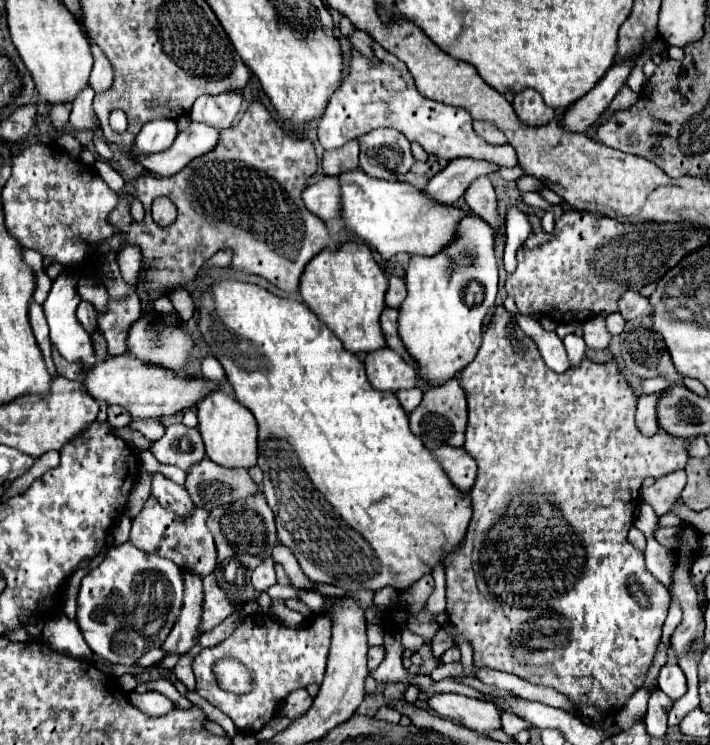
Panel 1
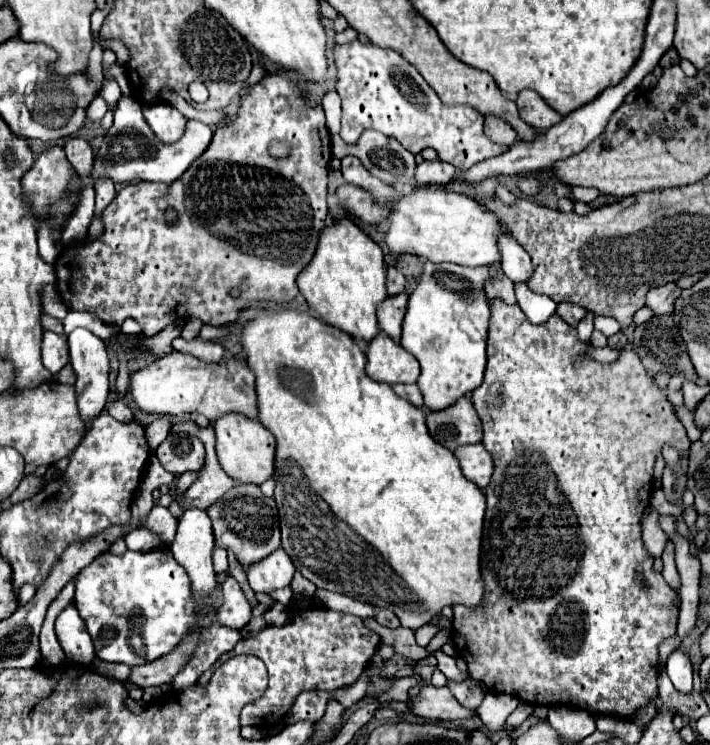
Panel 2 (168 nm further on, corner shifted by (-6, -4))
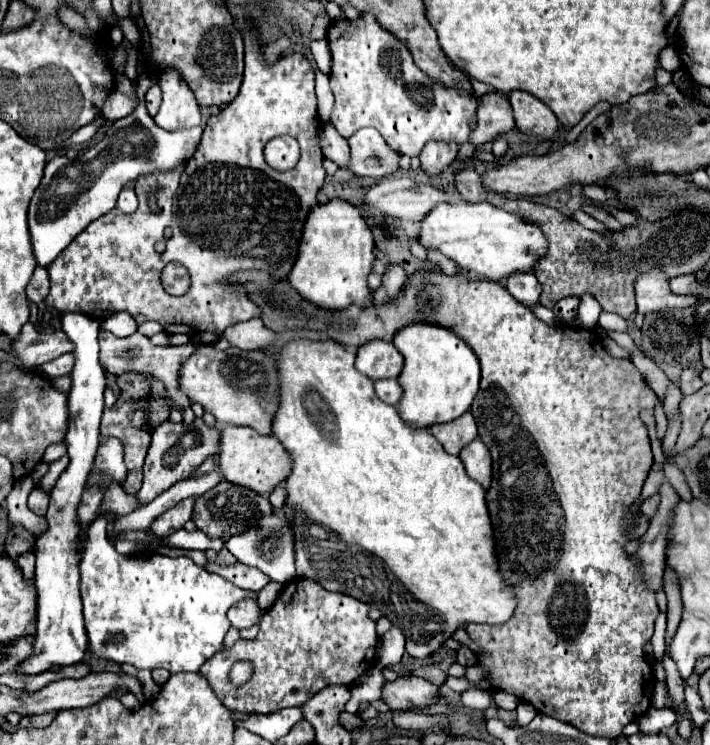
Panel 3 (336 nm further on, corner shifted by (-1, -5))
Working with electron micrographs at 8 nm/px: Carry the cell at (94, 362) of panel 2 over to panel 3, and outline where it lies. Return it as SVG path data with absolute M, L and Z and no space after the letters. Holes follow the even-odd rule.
M78 311L62 315L62 331L74 343L76 365L72 371L72 391L68 395L70 405L70 423L66 433L66 445L70 455L70 465L58 477L52 493L50 507L46 513L48 531L36 539L36 564L34 585L38 589L38 633L36 633L36 651L28 663L20 663L16 673L20 675L38 675L54 665L74 665L80 663L88 645L82 603L80 603L80 559L82 551L76 551L76 535L84 535L76 523L76 505L80 505L80 495L88 483L96 449L100 445L100 419L104 411L104 369L98 361L98 331L100 323Z

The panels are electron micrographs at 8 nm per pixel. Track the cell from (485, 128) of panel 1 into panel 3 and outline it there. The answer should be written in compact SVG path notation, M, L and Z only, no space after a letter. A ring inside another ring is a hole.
M486 93L478 103L478 127L472 131L472 145L484 145L498 135L508 133L514 127L512 107L504 93Z

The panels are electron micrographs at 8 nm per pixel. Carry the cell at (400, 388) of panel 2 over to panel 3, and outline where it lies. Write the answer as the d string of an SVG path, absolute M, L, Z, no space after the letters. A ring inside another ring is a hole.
M386 379L386 381L374 381L374 391L376 395L388 403L388 405L398 405L400 401L400 395L402 395L402 387L398 385L398 381L394 379Z

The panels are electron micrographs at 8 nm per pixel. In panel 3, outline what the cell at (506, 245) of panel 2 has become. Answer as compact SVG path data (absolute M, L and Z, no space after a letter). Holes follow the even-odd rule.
M516 273L508 277L506 289L526 307L540 305L540 283L534 277L534 273Z

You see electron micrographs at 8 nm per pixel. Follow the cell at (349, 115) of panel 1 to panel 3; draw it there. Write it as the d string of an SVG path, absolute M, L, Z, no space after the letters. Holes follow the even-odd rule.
M360 15L358 19L338 19L328 29L332 53L330 87L336 95L332 123L348 139L360 127L374 127L400 155L418 157L430 139L460 143L460 157L468 159L476 147L468 143L470 121L476 115L478 99L464 89L444 87L424 75L408 51L406 43L380 27L376 17Z

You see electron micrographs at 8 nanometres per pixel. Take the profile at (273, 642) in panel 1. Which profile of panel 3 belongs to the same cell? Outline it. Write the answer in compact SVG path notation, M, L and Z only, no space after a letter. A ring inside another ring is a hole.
M296 577L292 579L292 583L284 585L276 603L264 611L260 619L258 637L252 641L238 639L234 647L218 651L212 659L208 659L202 665L200 673L208 679L212 691L216 691L216 695L229 710L268 715L286 707L300 707L312 695L316 695L316 691L324 689L326 685L350 685L358 681L362 673L370 669L376 657L378 635L376 635L376 623L368 617L368 611L370 611L370 605L360 603L358 599L352 599L350 595L324 591L324 587L320 587L318 583L312 583L312 579ZM236 661L252 663L252 677L242 687L234 687L228 677Z

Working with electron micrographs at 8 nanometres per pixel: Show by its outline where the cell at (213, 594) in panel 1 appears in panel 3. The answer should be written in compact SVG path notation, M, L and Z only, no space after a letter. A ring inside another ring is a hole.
M252 597L238 601L238 603L232 605L230 611L228 611L228 619L230 619L230 623L232 623L236 629L252 627L254 623L258 623L260 615L262 615L260 605L258 605L258 601L252 599Z

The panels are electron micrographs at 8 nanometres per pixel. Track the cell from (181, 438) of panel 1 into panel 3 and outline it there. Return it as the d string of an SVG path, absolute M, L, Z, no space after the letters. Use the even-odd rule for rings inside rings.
M164 421L160 427L152 431L152 443L144 461L144 483L142 483L142 489L136 493L138 505L150 503L156 495L160 495L160 491L166 491L174 483L190 477L208 457L216 459L218 453L220 453L218 427L208 427L202 421L202 437L200 437L198 431L186 423ZM188 439L190 439L190 445L188 445Z

